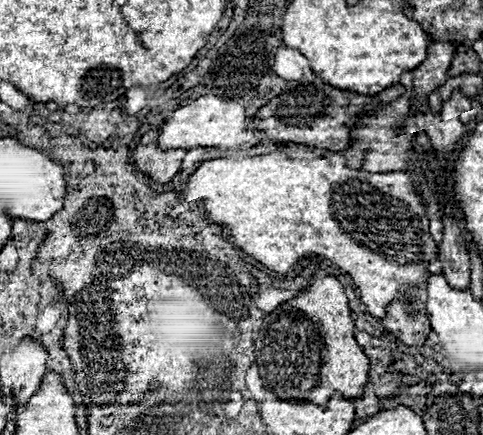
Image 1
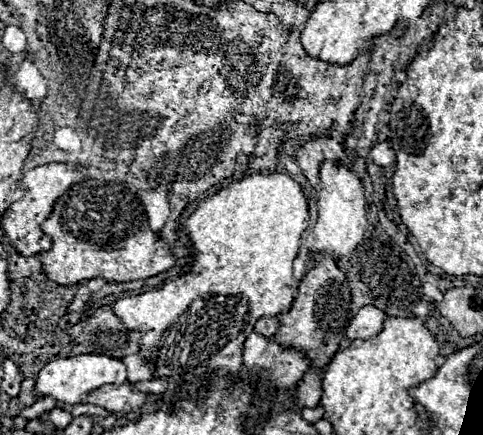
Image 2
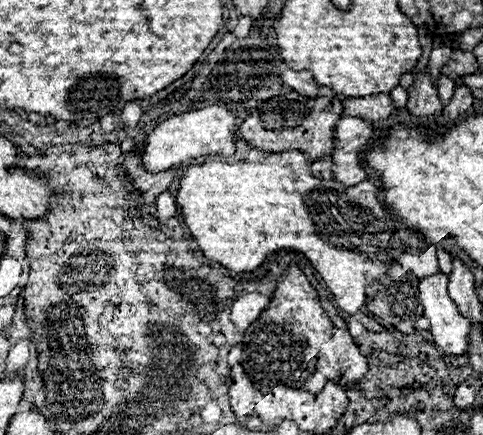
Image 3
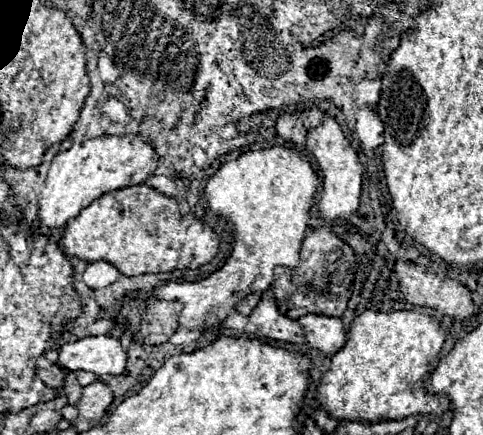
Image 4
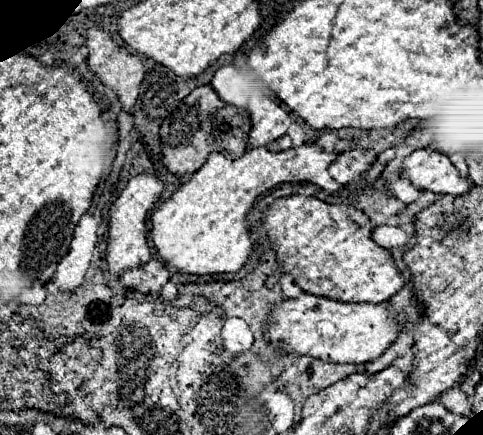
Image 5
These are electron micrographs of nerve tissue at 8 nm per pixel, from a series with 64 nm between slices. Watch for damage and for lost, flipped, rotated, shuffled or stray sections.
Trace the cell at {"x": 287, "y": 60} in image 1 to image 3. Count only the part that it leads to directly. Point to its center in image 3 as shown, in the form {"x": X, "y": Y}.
{"x": 303, "y": 82}

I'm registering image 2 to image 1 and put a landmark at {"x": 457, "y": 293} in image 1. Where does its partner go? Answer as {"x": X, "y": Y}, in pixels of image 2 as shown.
{"x": 103, "y": 390}

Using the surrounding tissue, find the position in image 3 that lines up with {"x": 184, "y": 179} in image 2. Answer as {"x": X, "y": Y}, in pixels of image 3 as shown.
{"x": 215, "y": 291}

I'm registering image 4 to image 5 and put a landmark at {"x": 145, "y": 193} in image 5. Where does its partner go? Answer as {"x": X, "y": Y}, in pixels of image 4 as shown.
{"x": 338, "y": 191}

